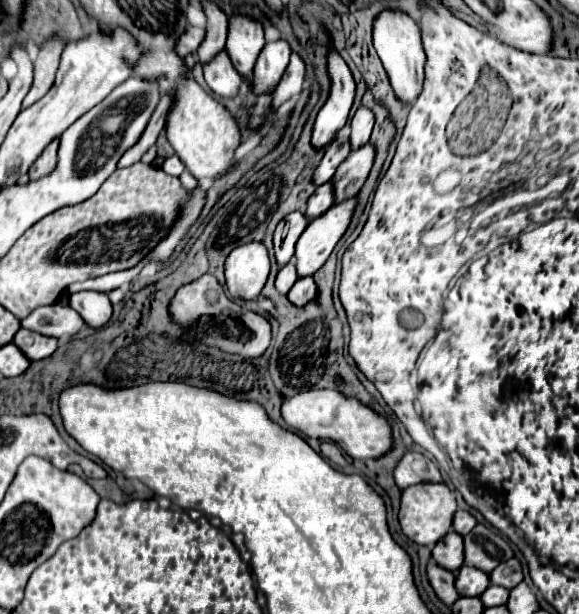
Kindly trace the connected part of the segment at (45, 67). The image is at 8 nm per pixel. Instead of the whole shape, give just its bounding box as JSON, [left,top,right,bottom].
[22,36,66,108]

